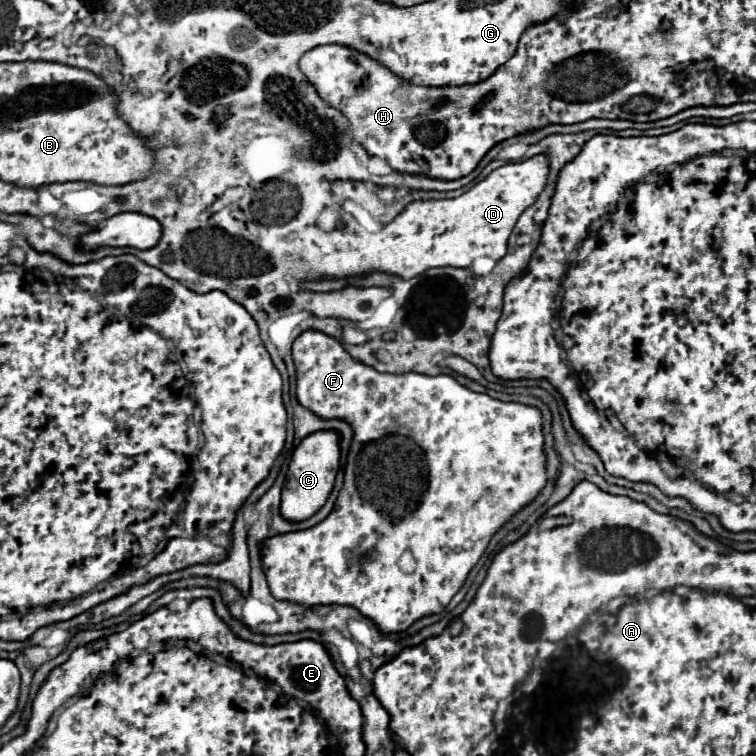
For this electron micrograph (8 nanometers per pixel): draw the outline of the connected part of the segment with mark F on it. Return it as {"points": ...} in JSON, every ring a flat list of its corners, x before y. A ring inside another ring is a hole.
{"points":[[303,331,295,343,293,343,293,361,297,367,297,389,299,389,299,403,307,409,311,409,317,417,323,419,345,419,353,425,353,447,350,448,346,469,349,473,344,473,345,481,355,481,355,473,369,473,369,479,361,479,361,489,357,489,357,483,353,487,353,483,345,483,345,495,341,495,337,499,337,503,329,513,327,519,323,519,319,525,305,529,305,531,291,531,291,533,281,533,281,535,273,535,261,541,261,569,267,577,269,589,273,593,275,599,283,599,283,601,295,601,307,607,313,605,321,605,321,603,339,603,339,605,353,605,361,611,361,615,369,617,375,625,379,625,379,631,383,633,399,633,405,631,409,627,409,623,431,615,431,613,439,613,443,611,451,597,461,589,467,573,475,567,475,563,479,561,479,557,483,555,483,551,487,549,491,537,495,535,495,531,507,523,523,505,527,505,529,501,535,499,535,495,545,487,547,481,547,473,545,473,545,455,543,455,543,433,541,433,541,413,535,407,529,405,521,405,521,403,503,403,497,401,489,395,483,393,473,393,467,387,459,385,457,379,453,379,451,375,437,375,437,377,429,377,429,375,421,375,421,373,409,373,409,375,389,375,389,373,379,373,373,367,355,361,341,345,341,341,337,341,335,337,321,333,321,331],[405,551,411,551,413,559,415,559,415,569,411,573,405,573,399,567,399,559]]}

